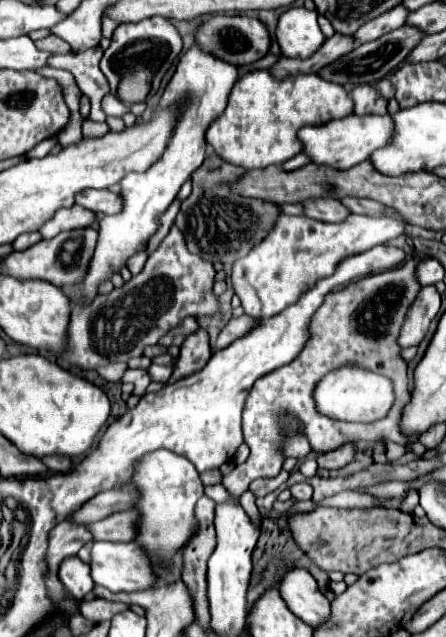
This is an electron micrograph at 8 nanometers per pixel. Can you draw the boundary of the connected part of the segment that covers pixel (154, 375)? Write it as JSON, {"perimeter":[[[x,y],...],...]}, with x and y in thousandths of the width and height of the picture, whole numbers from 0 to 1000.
{"perimeter":[[[388,562],[388,571],[379,571],[379,575],[339,571],[339,575],[330,578],[330,587],[334,587],[334,593],[339,593],[343,600],[361,600],[361,603],[374,603],[374,600],[379,600],[379,593],[383,593],[383,587],[388,587],[388,575],[392,575],[392,565],[397,565],[397,562]]]}

